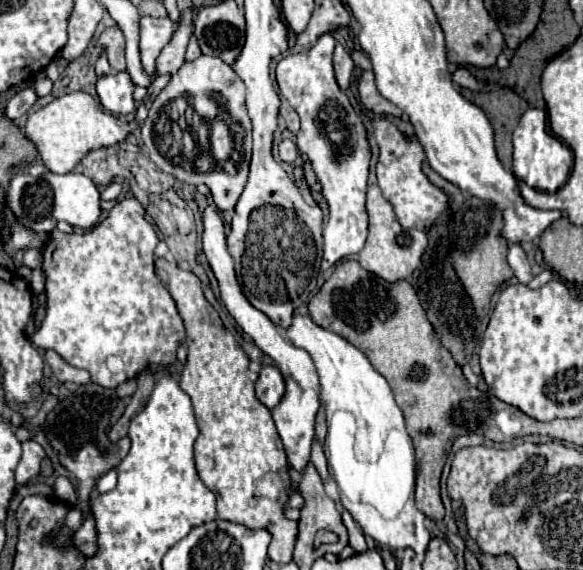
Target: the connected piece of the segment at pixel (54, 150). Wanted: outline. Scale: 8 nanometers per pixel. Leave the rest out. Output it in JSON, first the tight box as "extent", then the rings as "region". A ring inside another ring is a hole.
{"extent":[24,91,132,173],"region":[[[82,91],[70,93],[30,113],[24,125],[24,137],[36,145],[44,165],[52,173],[70,173],[88,151],[122,143],[126,135],[132,131],[128,123],[102,111],[104,109],[96,99],[92,99],[92,95]]]}

